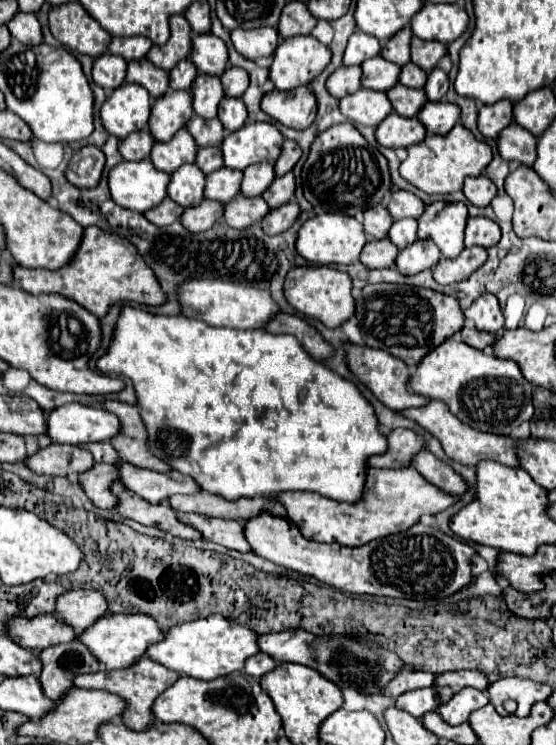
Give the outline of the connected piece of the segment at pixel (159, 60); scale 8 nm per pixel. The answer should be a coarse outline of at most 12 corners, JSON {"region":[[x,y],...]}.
{"region":[[170,16],[170,40],[154,46],[148,60],[172,70],[190,58],[192,28],[184,16]]}

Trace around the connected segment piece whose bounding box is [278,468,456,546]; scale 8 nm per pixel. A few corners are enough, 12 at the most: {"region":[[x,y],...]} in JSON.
{"region":[[368,468],[364,496],[278,502],[306,538],[362,546],[456,498],[414,468]]}

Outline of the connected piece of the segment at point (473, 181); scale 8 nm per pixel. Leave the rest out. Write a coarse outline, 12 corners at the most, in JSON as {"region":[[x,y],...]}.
{"region":[[488,176],[464,180],[464,196],[474,206],[488,206],[496,186]]}

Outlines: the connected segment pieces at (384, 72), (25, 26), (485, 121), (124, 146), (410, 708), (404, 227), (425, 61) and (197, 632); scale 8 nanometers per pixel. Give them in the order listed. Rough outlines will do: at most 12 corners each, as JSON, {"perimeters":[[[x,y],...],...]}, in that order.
{"perimeters":[[[370,58],[362,64],[362,86],[388,92],[398,84],[400,66]],[[18,12],[10,20],[12,38],[26,46],[42,44],[36,14]],[[510,100],[484,106],[478,128],[486,138],[498,138],[514,122]],[[148,130],[120,142],[124,160],[146,160],[156,144]],[[434,688],[400,694],[394,706],[414,718],[436,710]],[[398,220],[388,238],[404,250],[416,242],[416,220]],[[412,40],[412,62],[426,72],[448,54],[446,44]],[[214,614],[182,622],[146,656],[180,676],[242,670],[256,634]]]}

